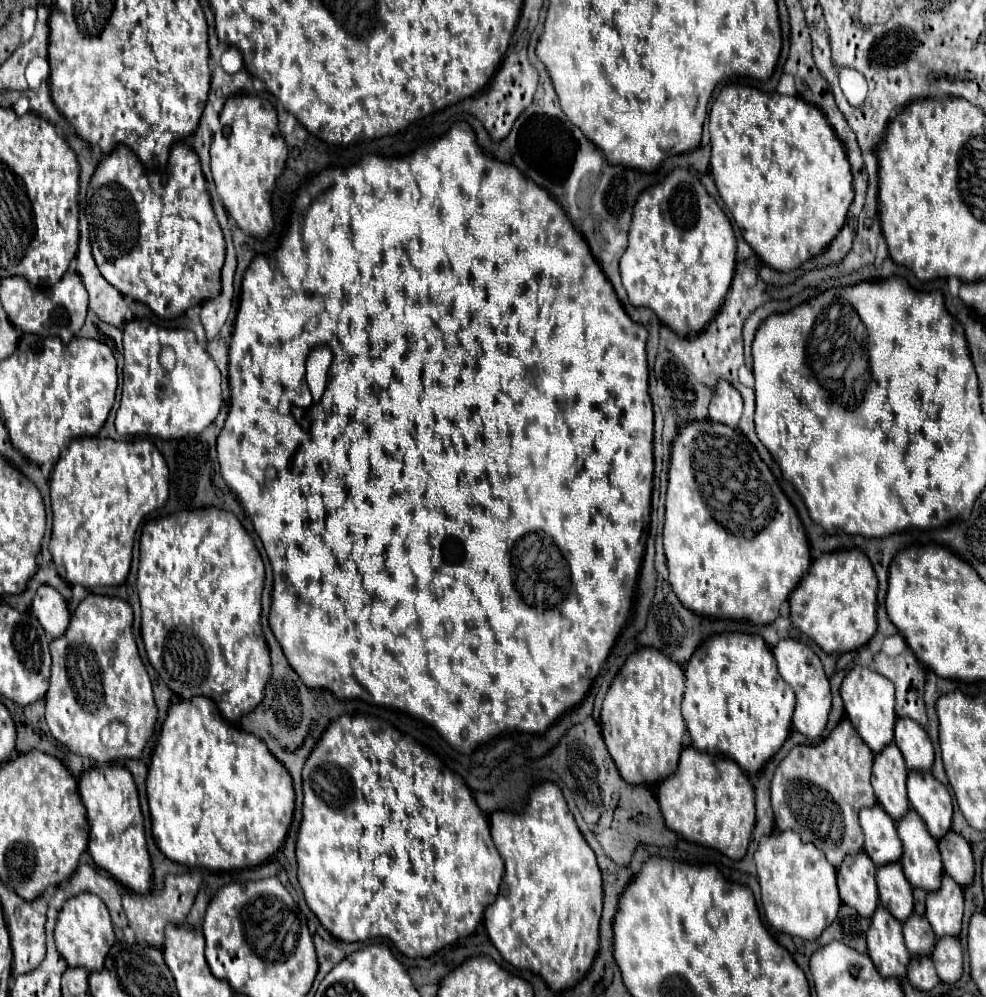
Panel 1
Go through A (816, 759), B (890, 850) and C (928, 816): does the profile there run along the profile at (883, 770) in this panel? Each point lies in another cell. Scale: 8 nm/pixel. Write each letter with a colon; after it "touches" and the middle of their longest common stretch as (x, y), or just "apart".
A: touches (870, 780)
B: touches (886, 811)
C: touches (906, 790)

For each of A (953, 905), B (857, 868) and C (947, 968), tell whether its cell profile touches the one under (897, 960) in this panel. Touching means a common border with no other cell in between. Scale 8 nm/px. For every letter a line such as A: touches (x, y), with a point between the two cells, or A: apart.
A: apart
B: touches (873, 910)
C: apart

